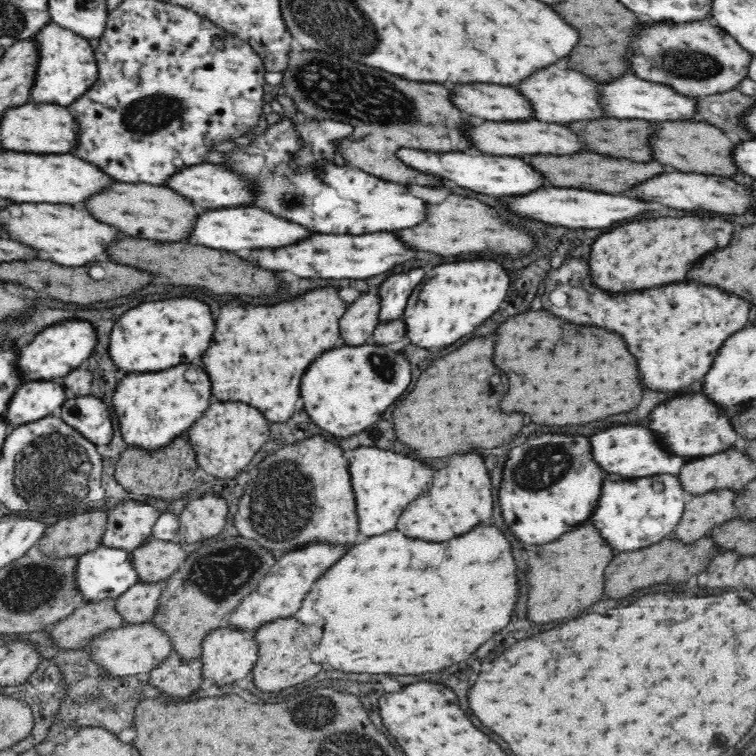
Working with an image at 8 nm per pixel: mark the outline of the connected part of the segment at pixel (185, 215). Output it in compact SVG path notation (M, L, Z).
M118 182L108 196L98 196L92 204L86 204L100 216L100 220L108 220L108 224L116 224L130 236L150 238L150 240L166 240L166 242L182 242L188 240L196 228L198 216L202 214L186 196L166 186L152 184L122 184Z

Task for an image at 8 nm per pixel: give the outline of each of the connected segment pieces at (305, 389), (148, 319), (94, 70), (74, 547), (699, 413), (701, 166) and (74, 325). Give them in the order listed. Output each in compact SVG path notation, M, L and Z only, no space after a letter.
M344 346L328 350L302 374L300 398L314 424L340 440L370 428L410 384L410 366L386 346Z
M176 298L164 302L148 302L120 316L110 332L108 354L114 366L124 374L148 374L170 370L178 364L194 362L212 342L214 322L210 308L192 298Z
M53 20L34 37L40 41L40 65L31 98L34 102L60 104L69 108L100 80L95 49L90 46L88 39L78 36L73 30L68 30Z
M87 511L49 523L37 540L37 547L46 557L79 557L100 547L105 531L106 512Z
M678 396L660 404L650 414L648 428L660 438L660 444L674 456L682 458L700 458L700 456L714 456L718 452L726 452L736 442L736 432L732 430L726 416L716 416L708 404L704 404L704 396Z
M704 120L690 122L668 122L664 124L664 132L656 144L656 160L662 164L674 166L680 172L708 172L716 176L734 178L740 174L736 164L736 144L723 130L716 128Z
M66 320L62 324L42 330L28 344L24 344L20 350L16 350L14 370L22 382L62 378L70 370L78 368L88 358L90 350L94 350L94 346L96 346L96 336L94 336L94 330L88 322Z

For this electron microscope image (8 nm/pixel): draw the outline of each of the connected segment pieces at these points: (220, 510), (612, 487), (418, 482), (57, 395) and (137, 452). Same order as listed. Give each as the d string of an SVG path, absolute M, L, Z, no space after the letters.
M211 492L188 502L177 516L179 527L175 532L174 541L182 545L216 538L226 524L226 514L228 507L225 500Z
M606 476L596 510L590 520L610 548L618 552L632 552L664 540L678 524L682 512L684 492L676 476L650 476L642 480Z
M358 448L352 452L352 456L348 454L348 462L348 472L356 498L354 502L358 512L358 526L364 536L376 536L394 530L404 508L414 498L418 498L432 480L432 470L418 460L378 448Z
M36 382L22 384L10 398L4 412L4 420L12 426L22 426L50 416L64 402L64 392L60 384Z
M176 438L176 442L172 442L170 446L158 448L154 452L138 447L128 447L116 461L114 471L116 482L124 490L137 495L161 498L166 502L180 500L186 492L198 488L204 482L202 476L206 474L198 468L192 446L188 444L186 438Z

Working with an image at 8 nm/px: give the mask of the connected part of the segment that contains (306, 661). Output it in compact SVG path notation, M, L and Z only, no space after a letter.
M294 618L274 620L272 624L266 624L264 628L260 628L254 634L254 642L258 648L258 660L252 668L254 686L260 692L280 692L288 686L294 686L308 678L314 678L320 672L320 666L312 664L310 654L316 648L320 634L322 634L320 626L312 626L312 628L304 630L304 628L300 628L300 624L296 624Z

